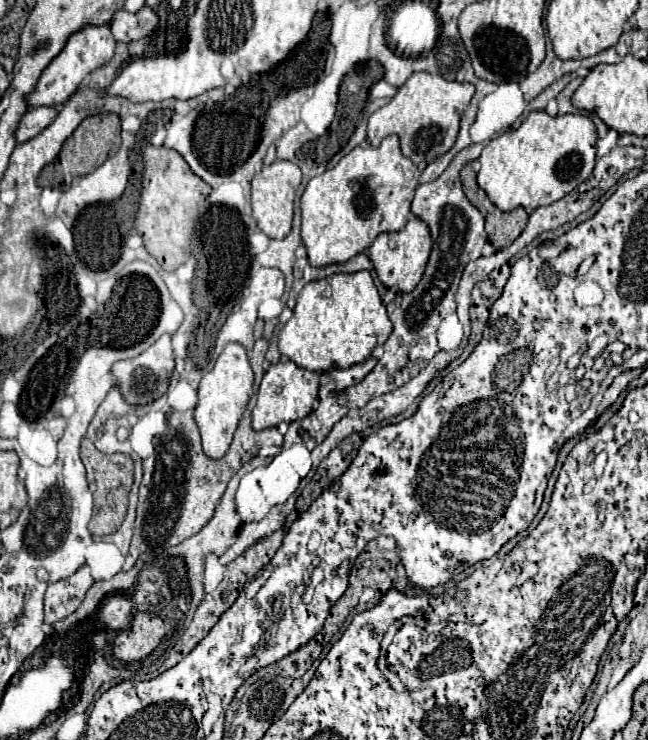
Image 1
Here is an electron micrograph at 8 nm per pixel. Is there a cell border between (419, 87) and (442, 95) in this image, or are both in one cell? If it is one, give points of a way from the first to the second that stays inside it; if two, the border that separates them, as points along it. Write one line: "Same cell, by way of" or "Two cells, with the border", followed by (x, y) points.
Same cell, by way of (431, 85)

